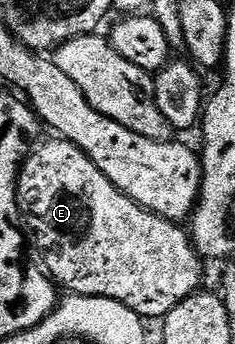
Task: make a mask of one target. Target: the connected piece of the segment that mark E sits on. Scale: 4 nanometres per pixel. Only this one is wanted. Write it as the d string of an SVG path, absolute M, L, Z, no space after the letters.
M61 138L54 140L43 139L27 156L24 163L20 165L18 173L18 211L24 217L24 232L28 237L28 244L31 249L38 251L41 267L47 276L54 281L59 289L76 296L99 296L100 298L112 298L128 310L132 310L137 316L148 318L165 317L180 302L184 302L188 297L193 296L195 292L203 287L202 284L202 264L203 257L199 256L198 249L195 248L193 239L182 229L181 223L165 220L163 216L157 216L154 212L149 212L146 208L141 208L135 200L128 198L122 191L115 186L111 180L104 178L104 174L96 165L81 152L72 142Z

